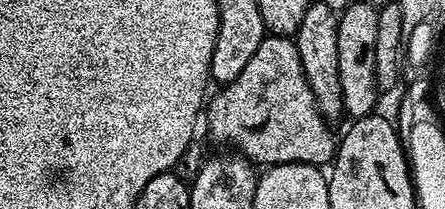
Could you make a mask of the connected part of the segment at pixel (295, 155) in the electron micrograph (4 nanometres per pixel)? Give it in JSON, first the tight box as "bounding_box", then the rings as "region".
{"bounding_box":[204,34,336,165],"region":[[[267,34],[265,39],[260,41],[260,49],[256,49],[256,53],[252,53],[248,65],[244,65],[244,69],[240,73],[240,77],[236,77],[236,81],[231,83],[223,83],[217,88],[218,92],[211,94],[208,99],[208,106],[204,111],[204,127],[210,130],[210,135],[218,143],[223,143],[223,148],[233,149],[239,155],[245,155],[251,163],[255,165],[271,165],[277,163],[302,162],[317,165],[326,165],[333,160],[336,150],[336,135],[329,131],[327,120],[323,119],[322,114],[318,112],[318,106],[314,100],[312,89],[308,89],[308,81],[304,77],[304,65],[300,65],[300,53],[296,49],[293,38],[285,35]]]}

